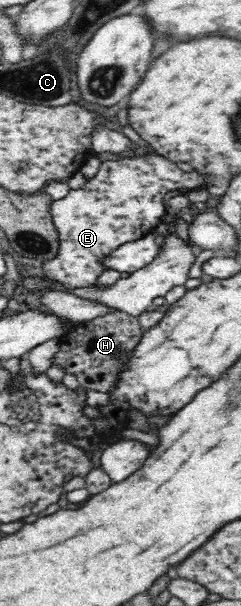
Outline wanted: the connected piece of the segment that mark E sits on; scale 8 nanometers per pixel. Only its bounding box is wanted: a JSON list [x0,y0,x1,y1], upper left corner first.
[43,153,206,288]

